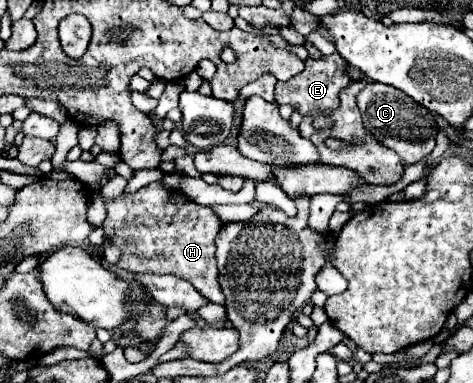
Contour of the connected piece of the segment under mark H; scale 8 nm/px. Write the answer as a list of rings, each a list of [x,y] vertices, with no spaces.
[[[152,182],[144,188],[140,188],[136,194],[130,196],[118,196],[112,202],[106,202],[108,208],[108,218],[104,220],[102,228],[120,250],[122,258],[118,262],[120,268],[128,272],[174,272],[178,278],[188,280],[208,302],[214,304],[224,304],[224,294],[218,284],[218,270],[216,270],[216,236],[222,228],[222,220],[212,212],[208,206],[194,204],[190,200],[182,200],[186,196],[180,196],[176,192],[168,192],[162,182]]]

